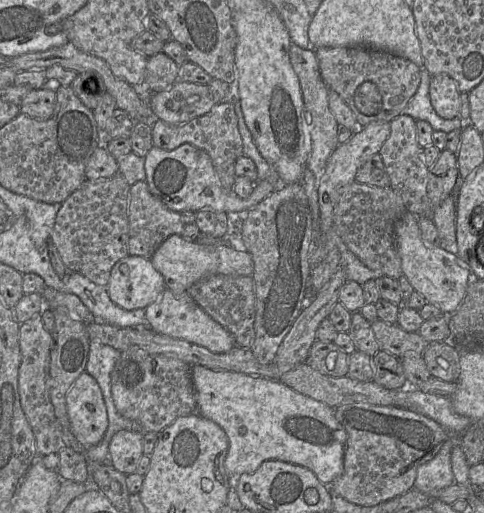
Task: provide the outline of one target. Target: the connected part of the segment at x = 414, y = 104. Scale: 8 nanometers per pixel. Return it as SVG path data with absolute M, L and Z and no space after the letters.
M424 67L421 68L417 91L403 109L402 114L412 117L415 121L428 122L433 131L443 131L448 134L454 130L462 130L468 121L463 121L460 116L443 119L433 109L429 96L430 78L428 71Z

